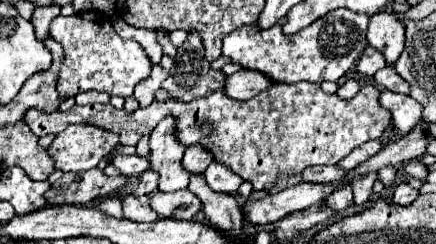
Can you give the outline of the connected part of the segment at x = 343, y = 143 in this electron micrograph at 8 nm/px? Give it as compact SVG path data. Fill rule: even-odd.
M276 83L268 91L258 93L252 99L236 101L224 91L198 97L190 103L154 101L146 109L132 113L114 109L112 105L74 105L70 111L44 113L40 109L28 109L22 117L34 135L60 133L72 123L92 123L96 127L114 131L120 135L122 145L136 145L144 133L150 133L162 117L176 117L176 131L182 145L198 143L206 147L216 161L228 165L236 175L254 183L254 189L266 189L278 193L286 187L302 183L300 173L308 165L336 165L352 149L370 139L380 139L392 125L390 113L378 103L380 89L376 85L364 85L356 97L342 101L338 95L324 93L316 83Z

